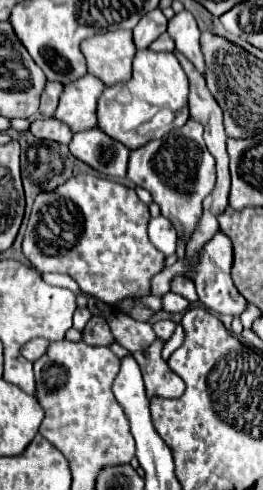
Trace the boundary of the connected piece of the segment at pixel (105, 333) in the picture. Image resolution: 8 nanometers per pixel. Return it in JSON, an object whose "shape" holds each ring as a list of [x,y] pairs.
{"shape":[[[92,317],[88,321],[88,325],[84,327],[84,343],[94,347],[102,347],[102,345],[110,347],[114,343],[114,337],[104,317]]]}

